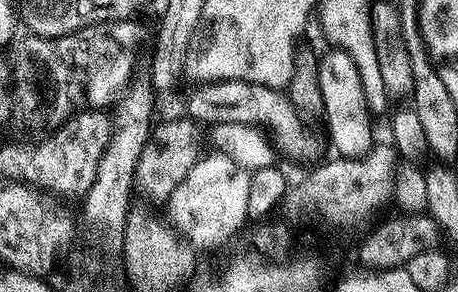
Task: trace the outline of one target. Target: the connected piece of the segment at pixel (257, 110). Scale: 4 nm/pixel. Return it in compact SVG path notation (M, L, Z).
M223 79L220 83L200 85L188 99L187 118L197 124L241 123L259 128L266 133L273 148L280 151L288 159L297 159L300 163L308 163L320 155L320 139L303 123L301 112L288 100L283 90L266 85L258 85L250 81Z

